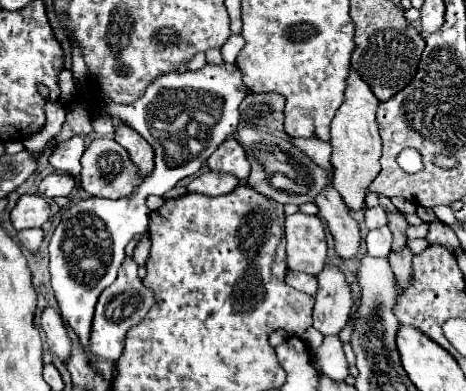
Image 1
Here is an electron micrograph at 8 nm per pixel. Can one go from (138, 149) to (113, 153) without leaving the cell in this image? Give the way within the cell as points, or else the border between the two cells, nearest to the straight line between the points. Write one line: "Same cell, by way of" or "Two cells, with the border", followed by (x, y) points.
Two cells, with the border (114, 139), (121, 146), (123, 146), (125, 150), (127, 150), (130, 159), (133, 161), (133, 164), (137, 167), (138, 175), (142, 179)

